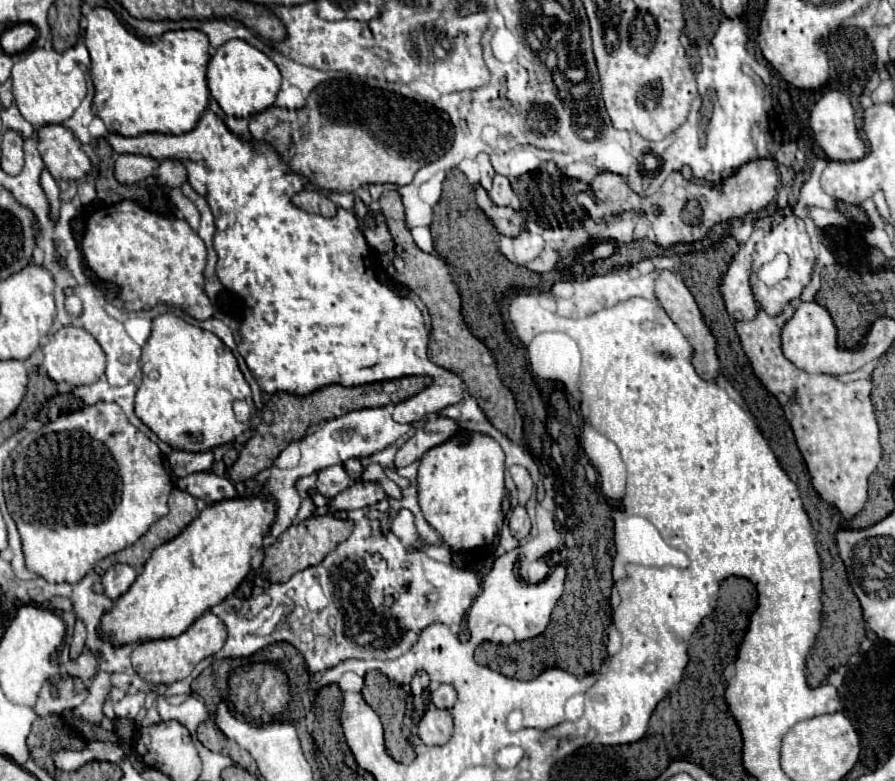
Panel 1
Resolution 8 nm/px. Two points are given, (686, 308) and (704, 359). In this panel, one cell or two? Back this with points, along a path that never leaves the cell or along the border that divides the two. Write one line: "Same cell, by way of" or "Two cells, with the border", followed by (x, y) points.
Same cell, by way of (686, 315)

